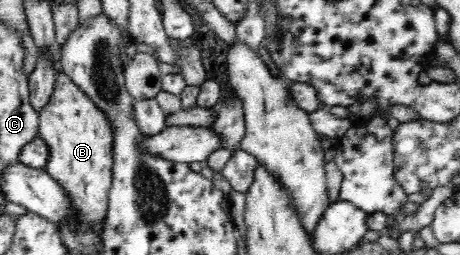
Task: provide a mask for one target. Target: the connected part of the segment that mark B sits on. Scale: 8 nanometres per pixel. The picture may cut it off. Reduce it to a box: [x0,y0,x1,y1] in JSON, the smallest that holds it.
[39,70,114,222]

